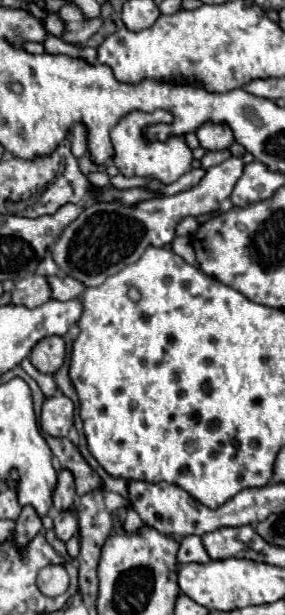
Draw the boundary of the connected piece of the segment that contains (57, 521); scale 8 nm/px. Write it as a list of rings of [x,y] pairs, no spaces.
[[[54,511],[52,513],[52,521],[54,521],[54,531],[56,531],[56,537],[60,539],[60,541],[68,541],[72,535],[74,535],[74,531],[76,531],[76,519],[74,519],[74,511],[66,511],[66,513],[58,513],[58,511]]]

